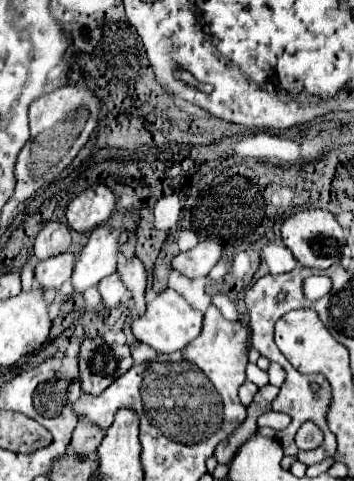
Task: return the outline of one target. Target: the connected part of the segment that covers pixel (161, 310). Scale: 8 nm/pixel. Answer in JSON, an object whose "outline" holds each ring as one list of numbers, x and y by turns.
{"outline":[[165,289,147,305,145,315,133,321,133,335,141,343,151,345,159,353,175,353,181,351,185,345,189,345,193,339,197,339,197,335,201,333,201,321,203,321,201,311,193,309,177,291]]}

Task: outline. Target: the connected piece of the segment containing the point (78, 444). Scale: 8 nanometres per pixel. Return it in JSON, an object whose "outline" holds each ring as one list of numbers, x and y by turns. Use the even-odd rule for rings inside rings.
{"outline":[[79,421,73,439,71,439,71,453,75,453,77,457,89,457,91,453,97,451,101,439,105,437,105,433,97,427,93,427,87,421]]}

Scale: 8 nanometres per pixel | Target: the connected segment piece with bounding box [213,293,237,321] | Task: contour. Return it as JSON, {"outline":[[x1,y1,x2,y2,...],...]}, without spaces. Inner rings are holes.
{"outline":[[219,293,219,295,213,297,213,301,217,301,217,307,221,307,223,315,225,315,229,321,237,321,237,309,235,309,235,303,233,303,227,295]]}

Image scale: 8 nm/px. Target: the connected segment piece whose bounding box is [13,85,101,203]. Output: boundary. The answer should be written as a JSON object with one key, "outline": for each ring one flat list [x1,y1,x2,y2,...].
{"outline":[[79,85,59,87,57,91,45,93,37,97,29,105,29,121,31,121,31,139,23,145,17,161,15,161,15,193,13,199,23,203,33,197,41,187,49,185,79,153,79,149,89,141,99,115,101,103,97,97]]}

